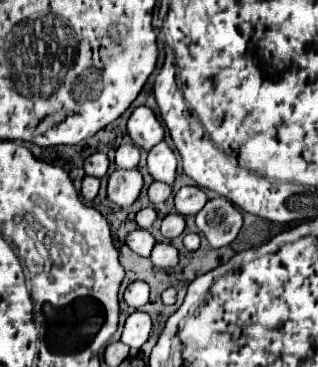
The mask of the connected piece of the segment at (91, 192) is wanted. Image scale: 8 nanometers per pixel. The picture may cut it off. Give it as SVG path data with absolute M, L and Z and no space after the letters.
M85 176L85 178L83 178L83 188L81 188L83 198L91 202L91 200L97 196L97 192L99 192L99 178L95 178L95 176Z

